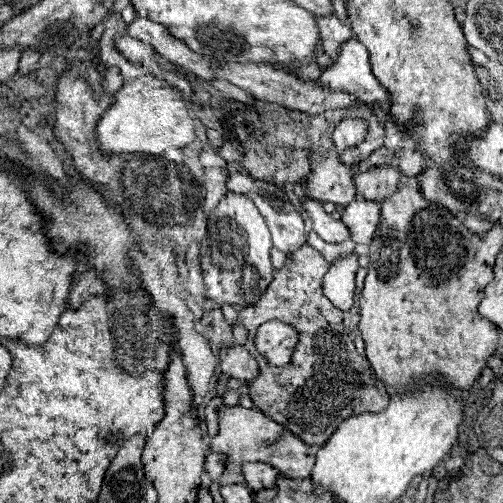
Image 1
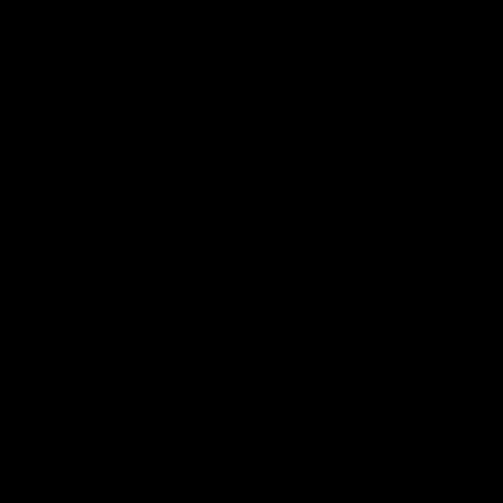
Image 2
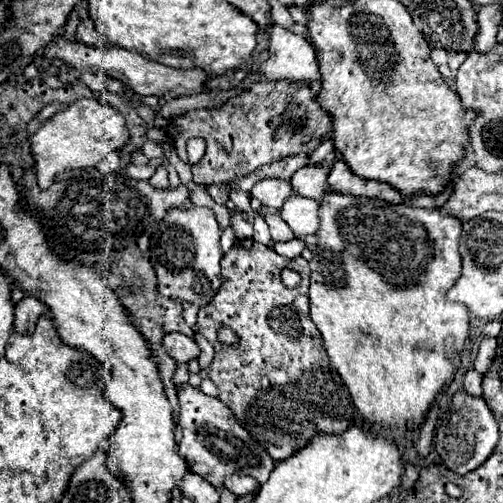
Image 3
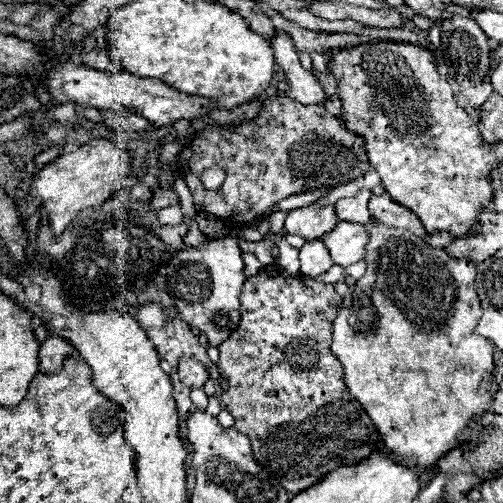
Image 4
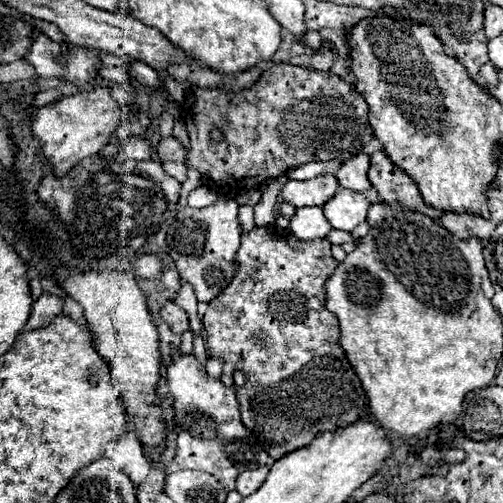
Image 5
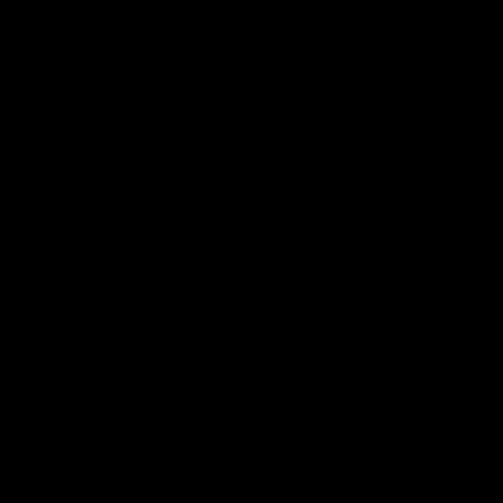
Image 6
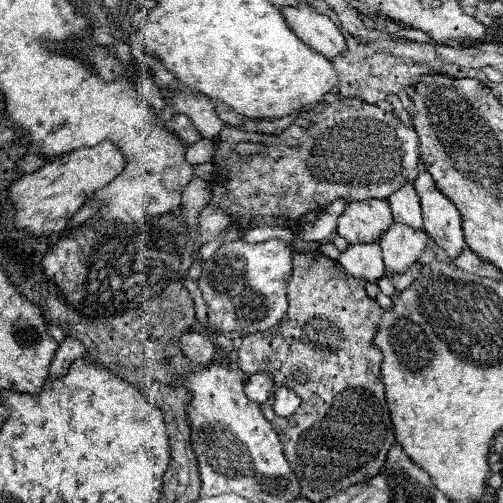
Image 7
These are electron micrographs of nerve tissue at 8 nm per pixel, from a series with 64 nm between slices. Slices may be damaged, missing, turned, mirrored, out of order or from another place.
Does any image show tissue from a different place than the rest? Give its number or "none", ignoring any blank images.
none

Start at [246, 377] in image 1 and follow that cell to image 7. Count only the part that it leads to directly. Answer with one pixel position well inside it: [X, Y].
[199, 349]

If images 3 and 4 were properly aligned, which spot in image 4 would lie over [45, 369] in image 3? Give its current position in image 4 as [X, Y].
[69, 408]

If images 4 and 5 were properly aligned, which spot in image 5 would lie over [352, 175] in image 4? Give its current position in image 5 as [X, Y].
[349, 142]

